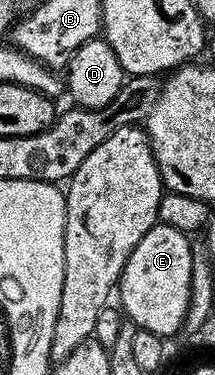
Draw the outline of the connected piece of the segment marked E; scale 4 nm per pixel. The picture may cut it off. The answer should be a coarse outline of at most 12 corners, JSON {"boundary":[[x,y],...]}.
{"boundary":[[157,225],[119,277],[136,328],[180,334],[190,303],[191,242]]}

